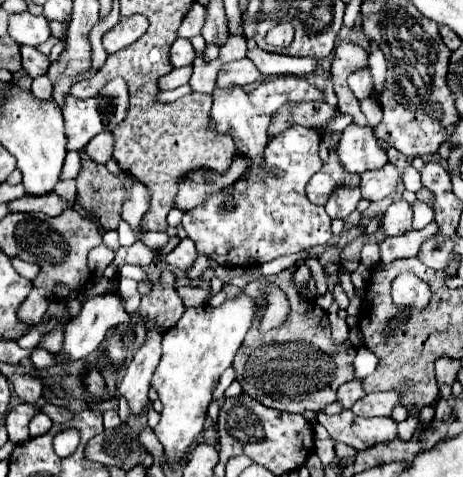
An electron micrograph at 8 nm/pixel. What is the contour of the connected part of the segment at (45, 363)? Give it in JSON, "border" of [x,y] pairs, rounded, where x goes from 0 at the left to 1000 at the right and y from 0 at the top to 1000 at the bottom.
{"border":[[[73,730],[65,753],[71,759],[73,767],[86,776],[102,774],[114,765],[121,765],[130,759],[125,744],[110,742],[99,734]]]}

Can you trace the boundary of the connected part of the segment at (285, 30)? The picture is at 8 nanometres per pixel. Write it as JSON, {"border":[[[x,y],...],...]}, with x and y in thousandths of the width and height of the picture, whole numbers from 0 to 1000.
{"border":[[[598,50],[585,59],[572,75],[577,92],[590,92],[594,99],[622,99],[635,80],[635,59],[629,50]]]}

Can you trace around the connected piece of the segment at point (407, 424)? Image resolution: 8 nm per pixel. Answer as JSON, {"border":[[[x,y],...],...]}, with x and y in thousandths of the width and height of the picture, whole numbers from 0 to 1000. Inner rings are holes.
{"border":[[[896,860],[879,872],[879,881],[862,885],[862,918],[866,922],[879,927],[879,922],[892,918],[892,910],[896,910],[896,901],[905,893],[905,872],[909,872],[907,860]]]}

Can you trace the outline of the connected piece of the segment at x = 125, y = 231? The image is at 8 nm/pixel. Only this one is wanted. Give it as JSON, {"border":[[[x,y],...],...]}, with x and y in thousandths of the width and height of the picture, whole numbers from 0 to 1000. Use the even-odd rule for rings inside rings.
{"border":[[[261,461],[261,465],[257,465],[257,478],[253,478],[253,486],[257,486],[261,516],[279,516],[279,512],[287,512],[287,507],[292,507],[292,491],[287,491],[283,474],[279,474],[270,461]]]}

